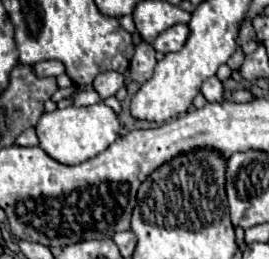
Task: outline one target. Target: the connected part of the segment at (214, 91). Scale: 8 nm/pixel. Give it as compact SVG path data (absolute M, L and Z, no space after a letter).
M209 77L203 81L203 87L201 87L201 93L205 95L207 101L221 101L223 97L223 85L217 77Z

